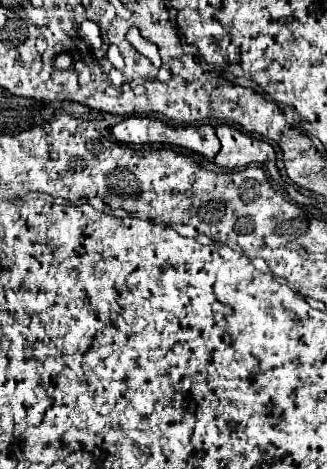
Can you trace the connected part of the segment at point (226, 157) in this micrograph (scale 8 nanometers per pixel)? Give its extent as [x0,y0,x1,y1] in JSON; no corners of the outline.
[214,124,274,168]

